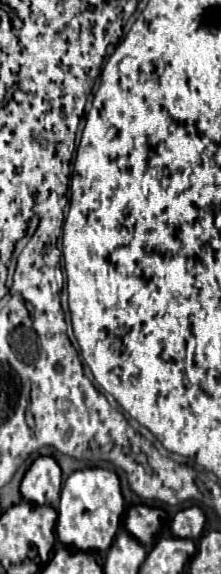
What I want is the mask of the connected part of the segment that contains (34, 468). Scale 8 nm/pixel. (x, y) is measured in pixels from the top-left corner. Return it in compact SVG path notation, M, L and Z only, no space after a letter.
M39 455L21 479L21 495L39 505L55 505L59 501L61 469L53 457Z

